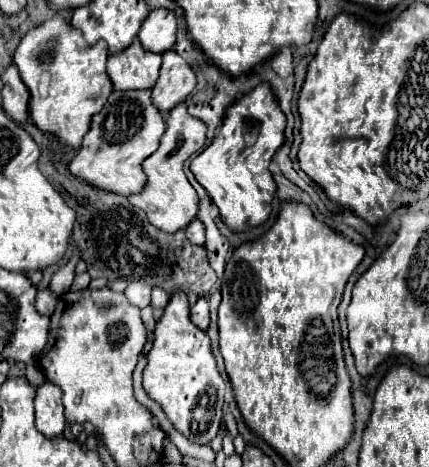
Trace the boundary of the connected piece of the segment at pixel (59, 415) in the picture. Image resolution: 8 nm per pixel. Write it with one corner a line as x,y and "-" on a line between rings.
44,381
44,385
36,393
36,427
48,439
64,435
66,419
64,419
62,393
60,389
56,389
56,385
48,381

